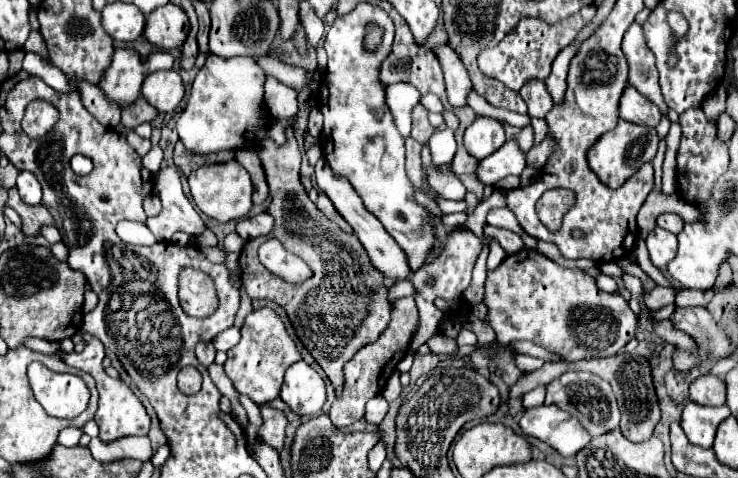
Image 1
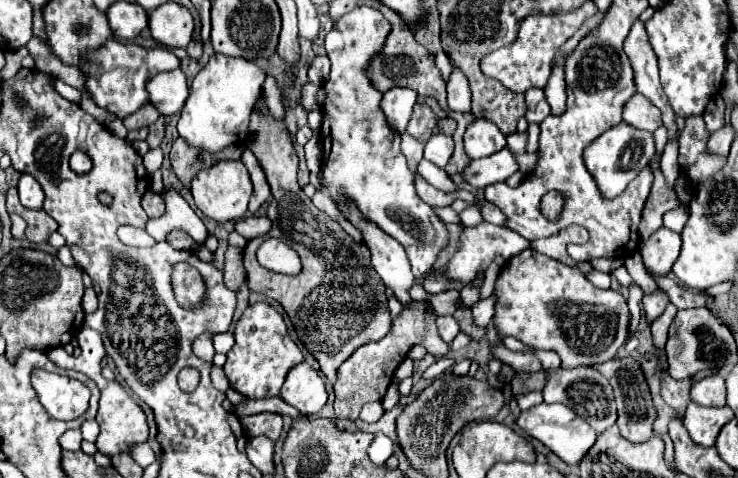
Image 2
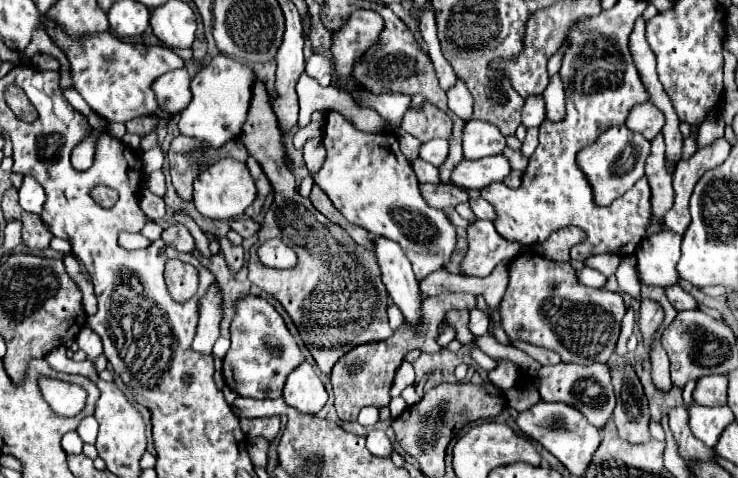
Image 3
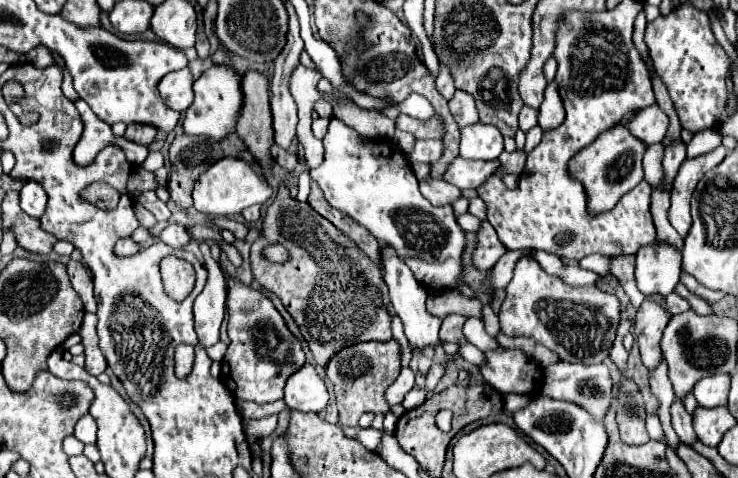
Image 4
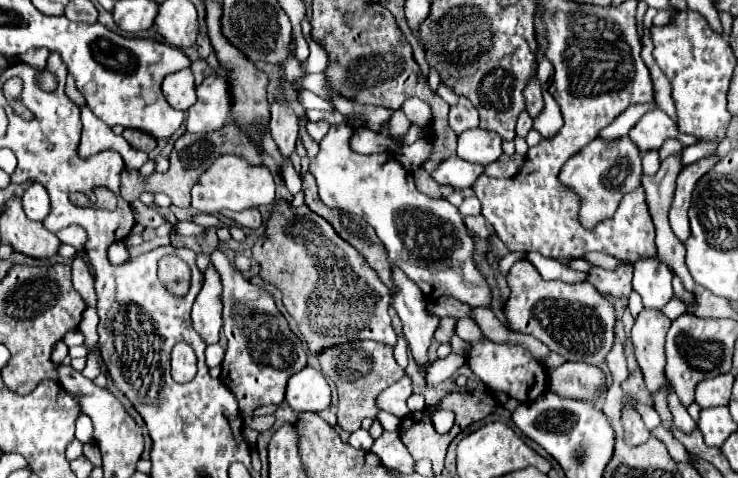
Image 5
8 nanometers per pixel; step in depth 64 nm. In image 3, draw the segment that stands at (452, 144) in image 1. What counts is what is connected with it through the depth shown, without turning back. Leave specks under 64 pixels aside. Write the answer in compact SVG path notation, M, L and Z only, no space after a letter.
M434 138L426 144L422 144L422 148L420 148L420 158L434 166L442 166L446 156L448 156L448 140L444 140L444 138Z

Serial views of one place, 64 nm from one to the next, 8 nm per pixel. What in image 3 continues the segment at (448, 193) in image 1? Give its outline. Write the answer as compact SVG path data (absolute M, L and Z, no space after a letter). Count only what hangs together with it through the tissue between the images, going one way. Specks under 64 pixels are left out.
M414 160L412 162L412 168L414 168L414 172L416 172L416 176L418 176L418 180L420 182L430 182L430 184L442 184L442 180L440 180L440 176L438 176L438 168L436 166L432 166L432 164L428 164L428 162L424 162L424 160Z

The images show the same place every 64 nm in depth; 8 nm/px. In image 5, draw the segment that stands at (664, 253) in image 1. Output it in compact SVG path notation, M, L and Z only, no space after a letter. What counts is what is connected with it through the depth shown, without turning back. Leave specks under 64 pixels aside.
M658 254L644 256L644 258L636 260L636 264L634 264L632 284L634 284L634 290L642 296L642 302L646 308L662 308L672 298L672 278L674 278L672 268L666 262L662 262L658 258Z

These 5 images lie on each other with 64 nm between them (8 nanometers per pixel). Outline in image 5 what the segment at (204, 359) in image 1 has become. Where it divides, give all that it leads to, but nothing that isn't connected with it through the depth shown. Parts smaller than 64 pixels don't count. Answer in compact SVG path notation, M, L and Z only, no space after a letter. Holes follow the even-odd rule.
M208 264L204 274L206 282L196 296L192 308L192 322L194 330L202 336L206 344L216 344L222 328L222 282L214 264ZM185 342L177 343L171 353L171 376L178 383L191 381L197 373L195 353Z

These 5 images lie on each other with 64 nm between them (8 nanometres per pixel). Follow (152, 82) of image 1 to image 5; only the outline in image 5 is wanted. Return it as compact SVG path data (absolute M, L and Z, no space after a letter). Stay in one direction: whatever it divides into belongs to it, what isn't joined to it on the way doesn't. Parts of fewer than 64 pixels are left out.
M190 68L174 72L174 74L166 76L162 82L162 92L164 92L168 104L182 112L186 112L196 102L194 88L196 88L196 84L194 84L194 74Z

